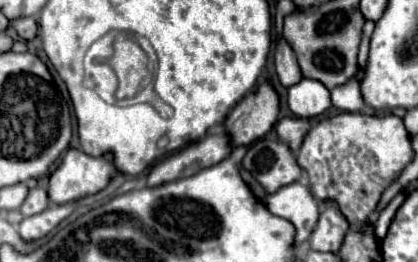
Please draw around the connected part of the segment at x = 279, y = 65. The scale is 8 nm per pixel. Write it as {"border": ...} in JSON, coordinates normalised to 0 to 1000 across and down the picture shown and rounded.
{"border":[[[670,156],[670,172],[660,179],[660,279],[684,340],[718,317],[722,302],[722,271],[713,263],[703,195],[694,187],[694,172],[684,172],[684,156]]]}

